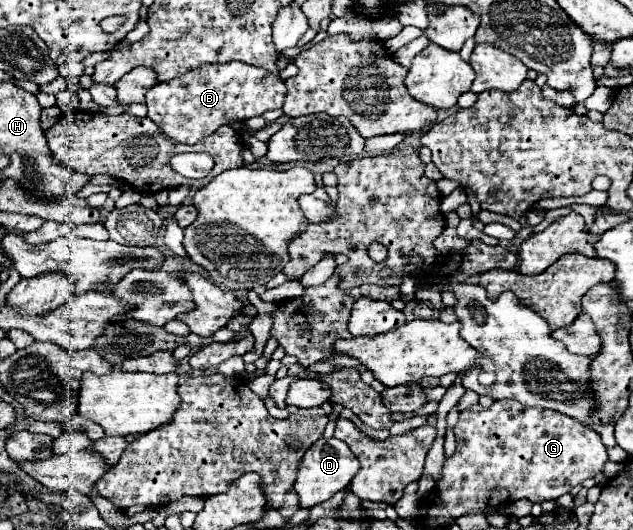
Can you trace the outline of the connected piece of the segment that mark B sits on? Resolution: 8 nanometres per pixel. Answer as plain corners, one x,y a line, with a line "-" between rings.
246,62
204,64
190,72
156,84
146,94
148,118
156,122
166,136
182,144
196,144
232,120
250,120
268,110
282,108
286,84
276,72
254,68

